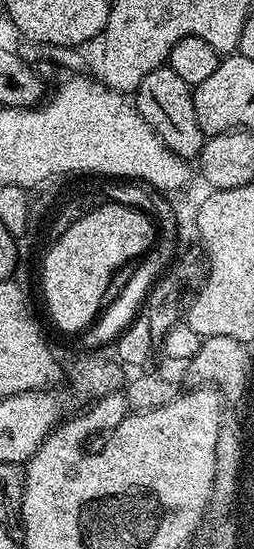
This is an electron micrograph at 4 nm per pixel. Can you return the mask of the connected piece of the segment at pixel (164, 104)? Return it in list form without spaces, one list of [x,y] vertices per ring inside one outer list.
[[[169,67],[154,69],[141,79],[139,88],[134,90],[133,104],[162,139],[163,145],[184,159],[198,158],[203,149],[205,134],[197,123],[197,111],[193,111],[193,89],[179,78]]]

